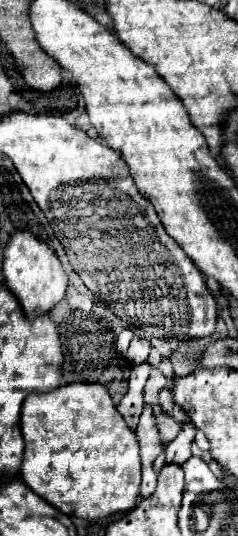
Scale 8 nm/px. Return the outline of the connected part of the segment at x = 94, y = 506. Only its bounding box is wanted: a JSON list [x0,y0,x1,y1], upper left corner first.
[20,382,140,520]

